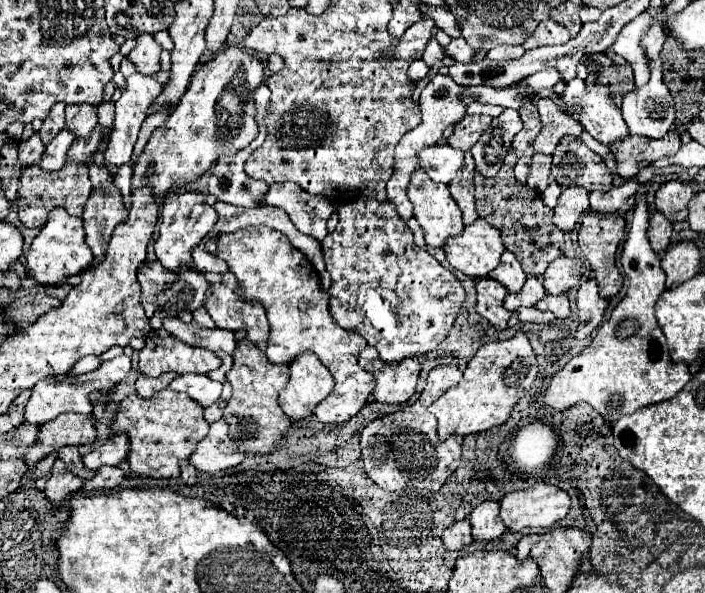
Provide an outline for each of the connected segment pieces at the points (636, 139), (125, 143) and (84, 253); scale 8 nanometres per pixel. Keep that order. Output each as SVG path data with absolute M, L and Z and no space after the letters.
M667 132L659 140L649 140L643 136L627 136L615 142L609 150L617 162L617 174L623 180L631 180L641 168L649 166L653 160L671 156L681 148L681 138L675 132Z
M133 74L127 78L127 90L121 94L121 98L115 104L115 128L111 132L109 146L105 150L105 162L111 162L115 166L129 162L129 158L133 154L133 146L137 142L137 134L141 130L141 124L147 118L147 110L161 94L161 88L163 86L155 78L145 78L143 74Z
M57 208L49 214L47 224L31 242L31 248L27 252L27 276L41 286L61 286L65 278L87 270L91 260L93 254L85 244L85 230L81 218L73 218L63 208Z

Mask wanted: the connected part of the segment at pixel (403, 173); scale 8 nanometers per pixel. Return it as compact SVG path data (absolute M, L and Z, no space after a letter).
M435 74L429 84L423 88L421 92L421 100L419 100L419 106L421 106L421 114L423 114L423 122L411 130L407 136L401 138L401 142L397 144L395 148L395 174L391 178L391 182L387 182L387 198L389 202L393 202L397 206L397 214L403 218L403 220L409 220L413 214L413 208L411 208L411 202L405 194L407 190L407 180L409 180L409 174L417 168L417 152L423 150L425 146L435 146L441 138L443 138L443 130L451 124L457 124L463 120L465 116L465 110L467 106L461 102L461 94L463 94L463 86L459 86L457 82L453 82L451 76L445 76L445 74Z

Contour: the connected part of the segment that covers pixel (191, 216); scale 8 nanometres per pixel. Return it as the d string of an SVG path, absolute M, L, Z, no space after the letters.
M177 190L177 194L169 194L169 198L165 198L161 212L159 238L155 240L157 260L171 272L181 272L181 266L195 268L191 252L211 232L215 222L217 222L217 212L213 210L213 206L205 202L203 194L187 190Z

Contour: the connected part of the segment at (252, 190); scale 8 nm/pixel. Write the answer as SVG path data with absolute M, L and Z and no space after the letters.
M259 86L257 90L255 90L255 104L257 104L257 124L259 124L259 134L257 134L257 138L245 148L245 150L241 150L239 154L235 154L235 156L227 156L227 158L221 158L221 162L217 162L217 166L213 166L213 170L211 170L211 176L209 176L209 194L213 194L217 200L221 200L221 202L229 202L229 204L235 204L235 206L245 206L245 208L255 208L257 204L259 204L259 200L261 200L261 194L267 190L267 184L265 182L257 182L257 180L253 180L253 178L249 178L247 174L245 174L245 170L243 170L243 164L245 164L245 160L251 156L251 152L255 150L255 148L259 148L261 144L263 144L263 140L265 140L265 110L267 110L267 104L269 104L269 88L267 86Z

